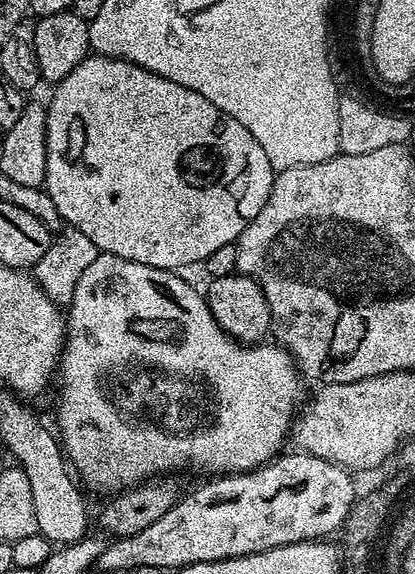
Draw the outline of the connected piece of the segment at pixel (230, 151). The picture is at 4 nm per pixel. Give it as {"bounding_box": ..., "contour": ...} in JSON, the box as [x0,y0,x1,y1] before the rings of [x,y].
{"bounding_box":[45,54,276,270],"contour":[[[91,54],[86,57],[68,78],[64,78],[53,89],[54,97],[46,104],[46,145],[48,146],[48,170],[46,171],[45,189],[60,210],[63,221],[69,227],[83,233],[98,247],[99,253],[107,252],[132,262],[140,262],[153,268],[183,270],[189,264],[201,265],[208,254],[220,250],[220,246],[228,246],[237,241],[238,235],[247,228],[260,214],[260,206],[268,202],[268,194],[274,185],[276,175],[272,162],[268,162],[268,154],[264,154],[264,146],[236,122],[220,106],[212,106],[204,94],[196,94],[196,90],[188,90],[188,86],[180,86],[176,82],[168,82],[168,78],[160,78],[160,74],[152,74],[130,60],[119,60],[116,56],[100,56]]]}

